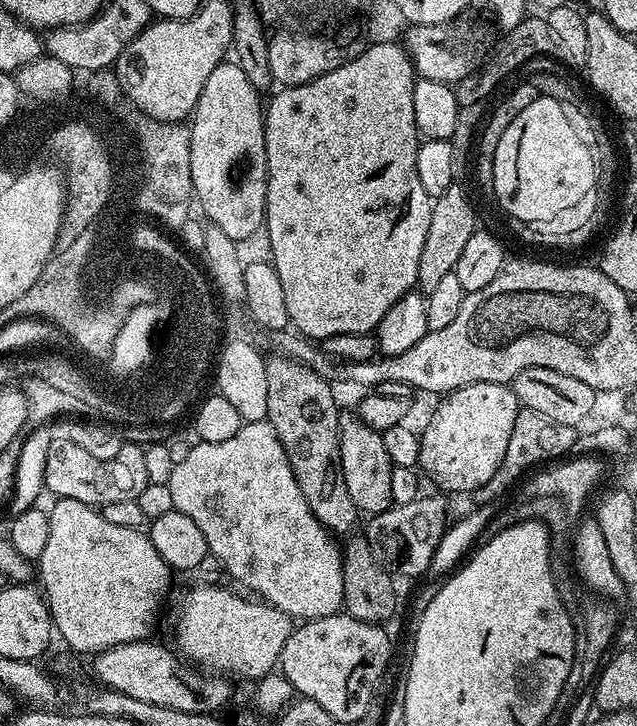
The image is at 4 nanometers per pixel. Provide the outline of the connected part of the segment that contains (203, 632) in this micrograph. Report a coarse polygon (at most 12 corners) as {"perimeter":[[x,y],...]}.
{"perimeter":[[216,584],[176,608],[175,651],[251,682],[277,667],[294,620]]}

